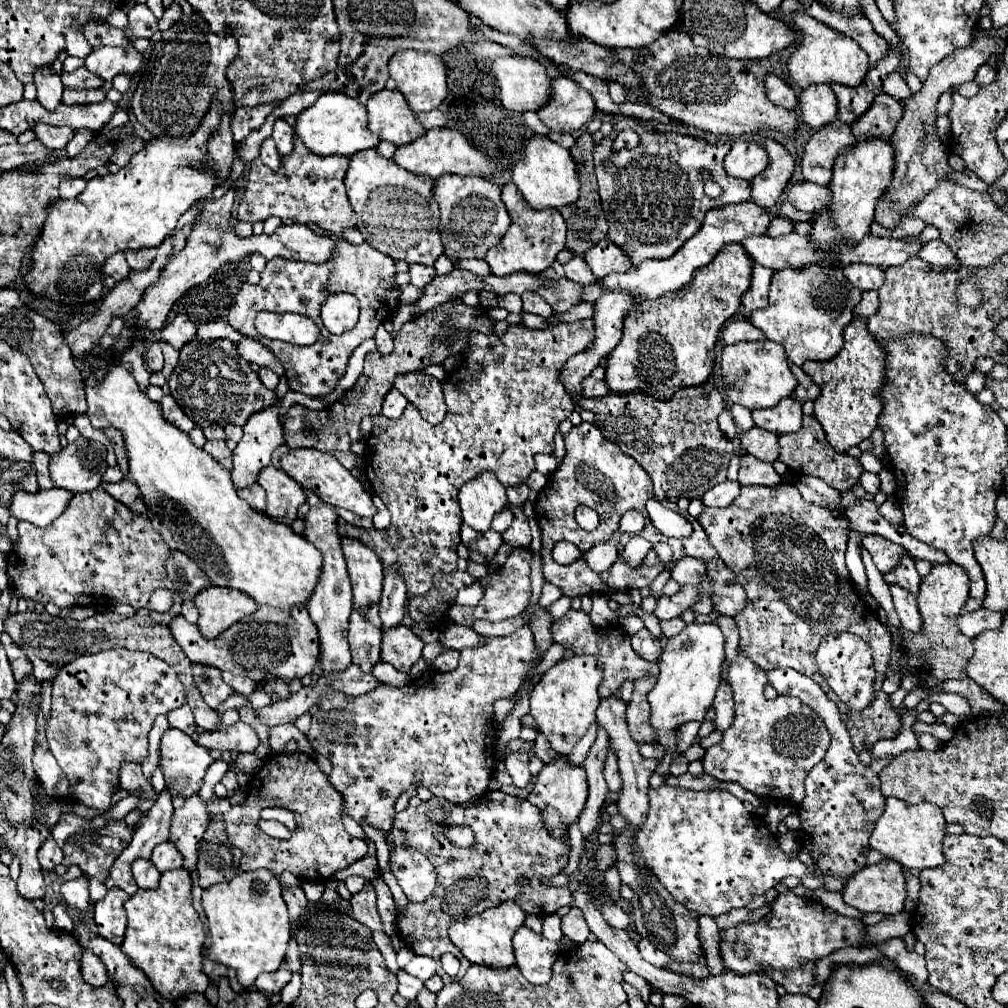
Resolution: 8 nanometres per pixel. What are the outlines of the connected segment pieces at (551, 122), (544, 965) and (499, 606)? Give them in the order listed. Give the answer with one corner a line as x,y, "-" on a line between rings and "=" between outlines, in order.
568,76
554,78
550,86
550,100
538,108
536,114
552,132
576,132
590,122
596,106
586,90
=
522,926
514,934
516,946
516,966
530,984
546,984
552,976
552,962
556,960
560,948
556,942
550,942
542,934
532,932
=
513,549
505,563
496,571
496,579
492,578
492,584
486,588
484,598
478,602
478,606
474,606
474,608
462,608
462,606
456,606
456,604
454,604
454,606
446,612
448,618
450,618
452,622
456,622
456,624
472,626
472,622
478,620
478,618
500,622
500,620
506,620
506,618
512,618
512,616
522,614
522,610
528,606
530,596
532,596
530,581
531,563
532,555
529,549

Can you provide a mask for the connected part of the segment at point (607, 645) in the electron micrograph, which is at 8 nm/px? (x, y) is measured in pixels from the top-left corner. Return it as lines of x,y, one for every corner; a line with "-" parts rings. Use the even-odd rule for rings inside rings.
570,608
562,618
554,620
552,636
554,636
554,642
562,644
564,648
570,648
574,654
592,654
602,662
602,666
604,666
604,680
600,684
602,696
616,692
626,680
638,680
642,676
656,676
656,672
658,672
658,664
646,662
634,652
634,648
630,646
630,636
624,632
624,628
620,628
620,626
596,628
596,626
592,626
590,616
584,614
582,610

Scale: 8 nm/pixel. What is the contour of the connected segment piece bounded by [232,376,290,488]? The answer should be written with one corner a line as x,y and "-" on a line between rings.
282,376
280,378
280,384
276,388
276,404
256,412
246,424
244,424
244,436
242,440
238,442
238,446
234,448
234,454
232,454
232,460
234,460
234,470
232,470
232,482
236,488
244,488
248,484
254,484
258,480
258,474
260,470
264,470
268,464
270,464
270,456
276,448
280,448
284,444
284,426
280,424
280,404
282,404
282,398
284,394
288,392
288,380

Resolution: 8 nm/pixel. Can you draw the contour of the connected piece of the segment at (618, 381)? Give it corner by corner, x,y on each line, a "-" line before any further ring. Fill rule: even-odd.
726,244
716,258
694,272
692,282
674,290
658,300
646,302
640,308
632,310
628,318
624,318
624,334
618,346
608,354
606,364
606,384
616,394
634,394
646,392
656,400
670,400
680,388
686,386
700,386
708,380
714,370
714,356
716,356
716,338
722,326
738,312
742,294
750,288
750,274
752,274
752,260
744,252
740,244

